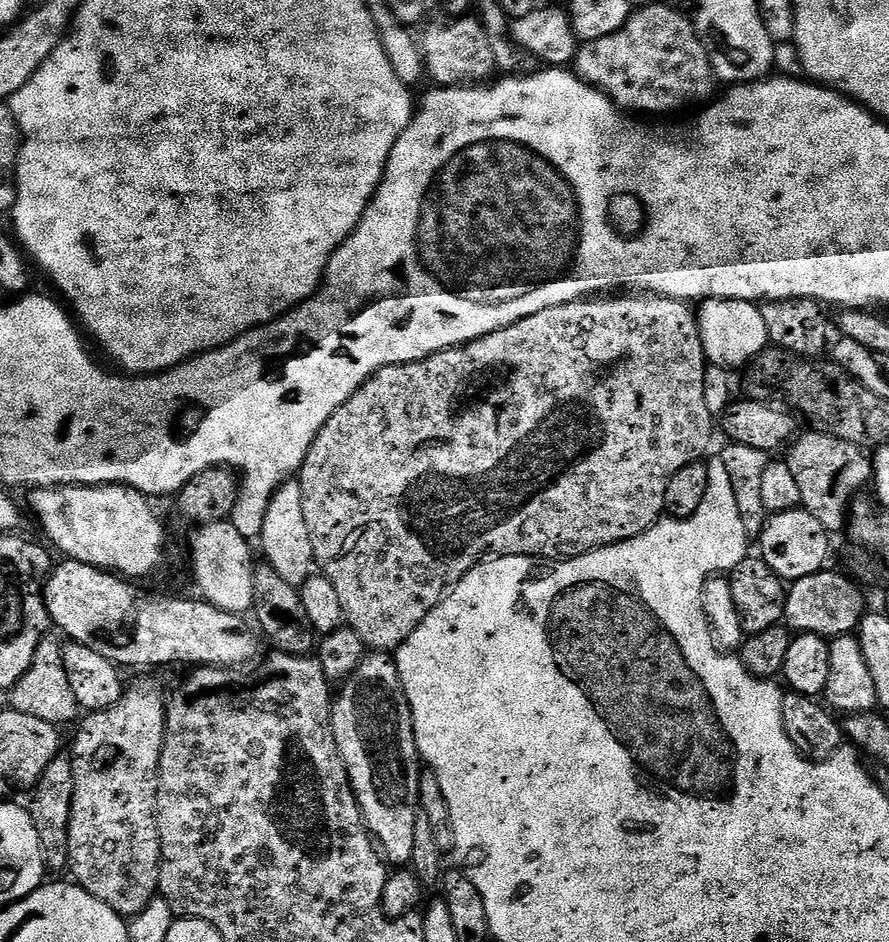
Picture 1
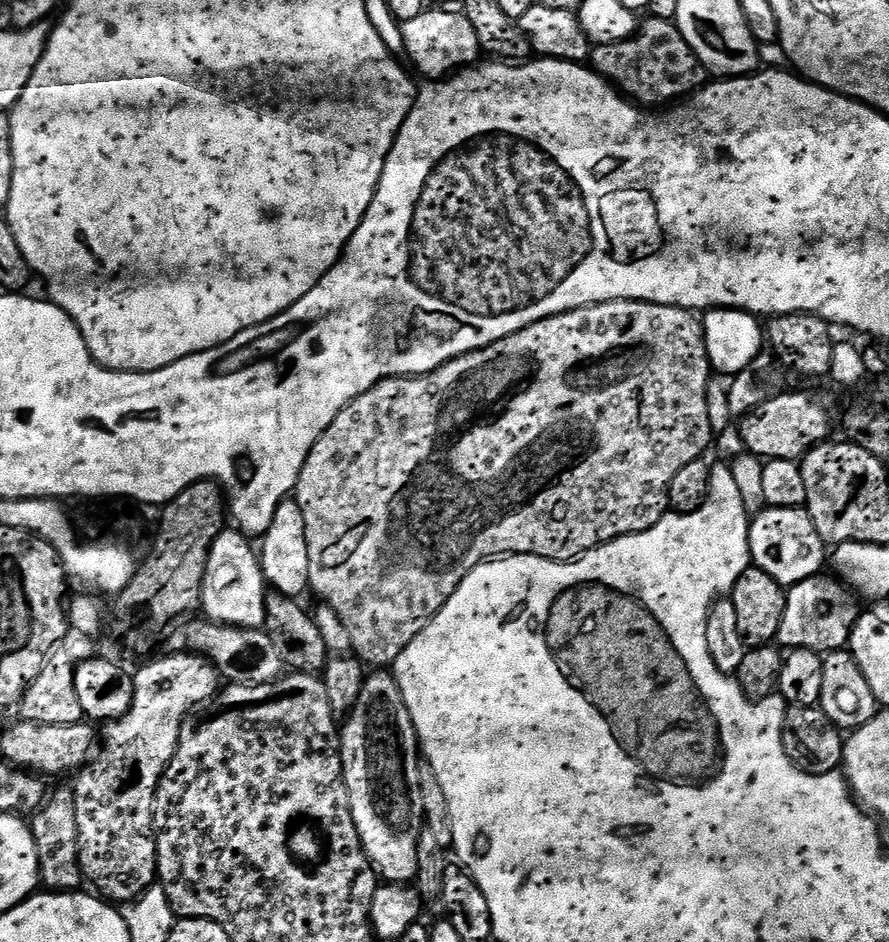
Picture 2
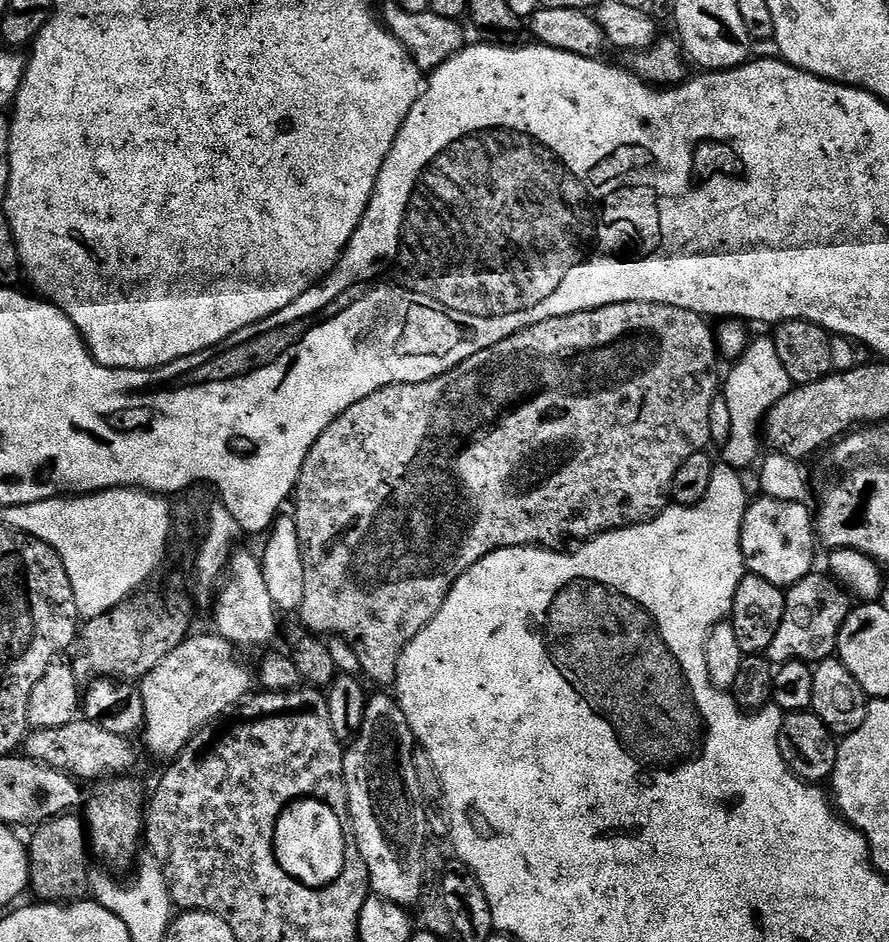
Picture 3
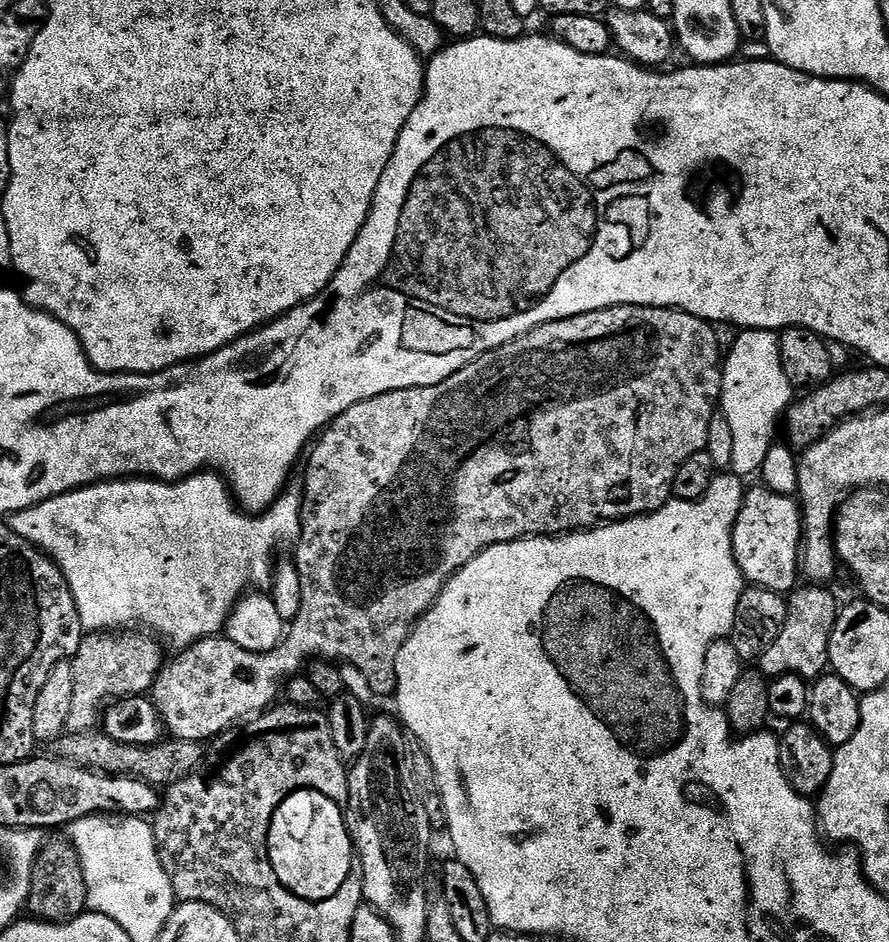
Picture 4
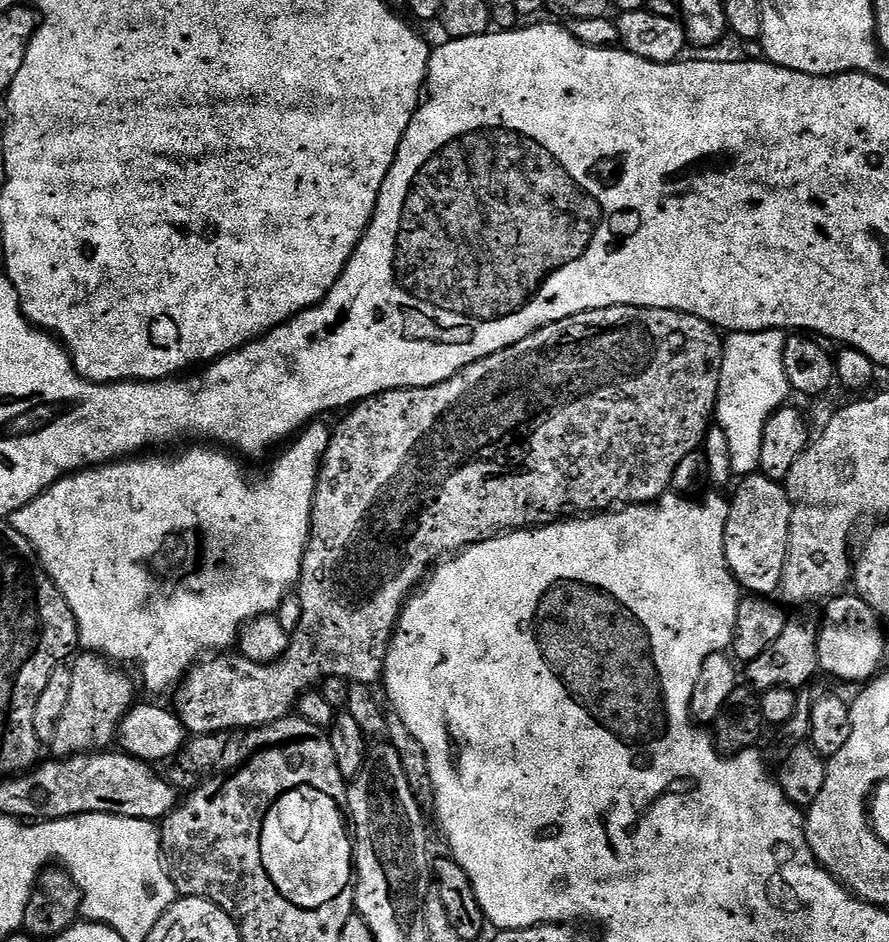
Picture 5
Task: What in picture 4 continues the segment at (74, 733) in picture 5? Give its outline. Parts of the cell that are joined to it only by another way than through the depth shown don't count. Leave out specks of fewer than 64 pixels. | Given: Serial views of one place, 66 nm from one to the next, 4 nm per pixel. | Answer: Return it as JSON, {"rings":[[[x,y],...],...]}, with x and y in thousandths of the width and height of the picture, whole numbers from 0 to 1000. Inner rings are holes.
{"rings":[[[157,669],[96,674],[85,695],[79,701],[83,711],[83,741],[79,745],[73,774],[76,777],[102,777],[114,768],[115,757],[123,745],[170,736],[171,727],[187,704],[183,690],[179,678]]]}

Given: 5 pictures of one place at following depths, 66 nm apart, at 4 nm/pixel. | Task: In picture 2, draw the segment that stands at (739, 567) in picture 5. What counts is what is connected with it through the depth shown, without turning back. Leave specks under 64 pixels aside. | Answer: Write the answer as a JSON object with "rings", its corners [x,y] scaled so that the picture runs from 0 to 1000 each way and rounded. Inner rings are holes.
{"rings":[[[859,539],[845,549],[841,574],[846,599],[883,622],[924,610],[922,602],[929,599],[928,575],[920,563],[916,563],[916,554],[904,539]]]}

